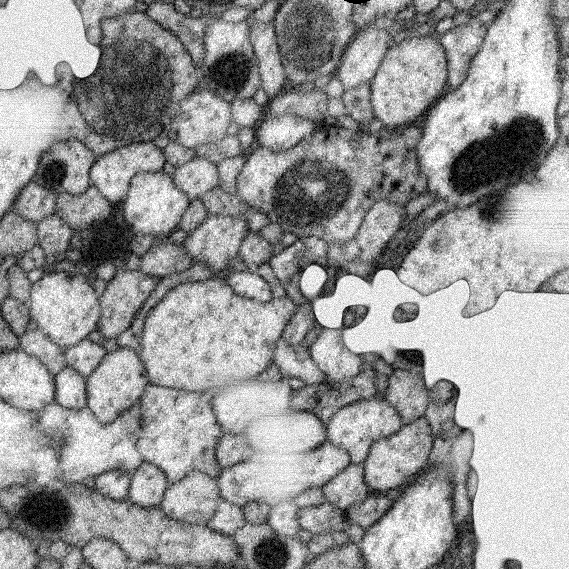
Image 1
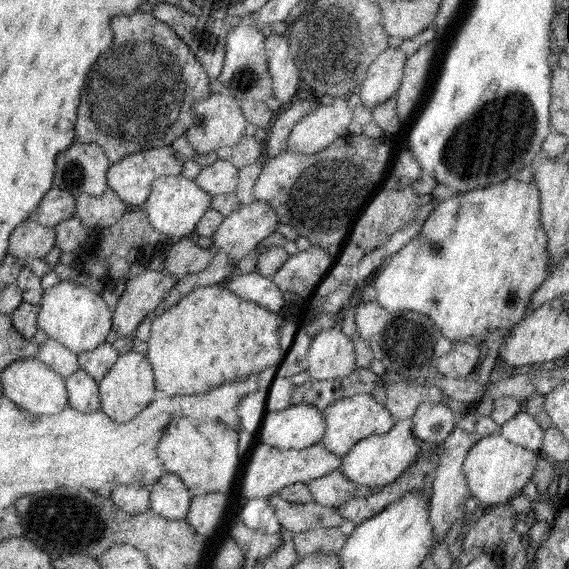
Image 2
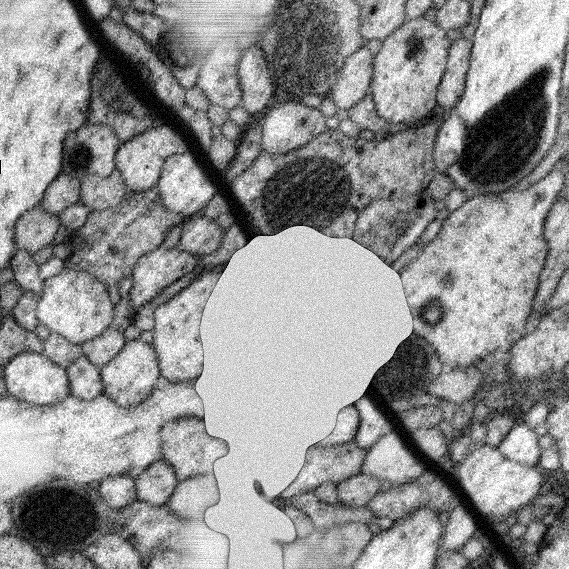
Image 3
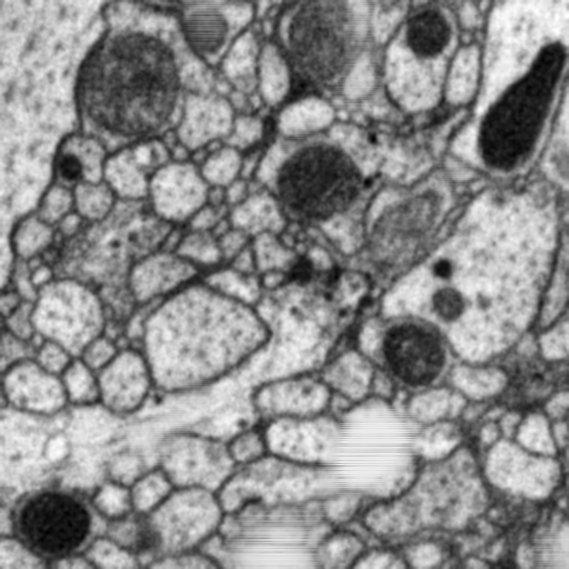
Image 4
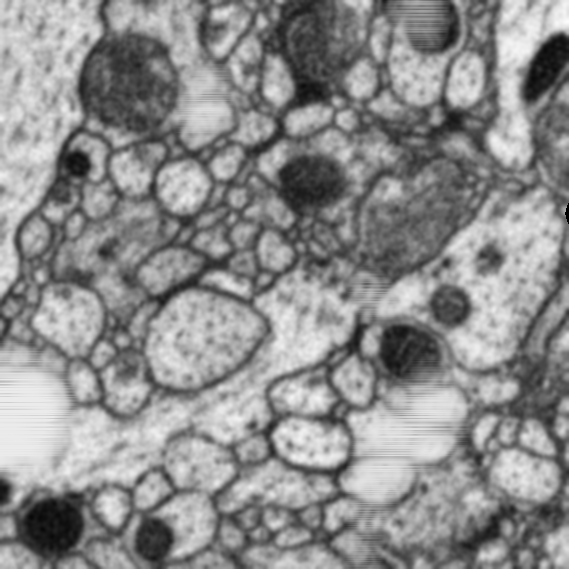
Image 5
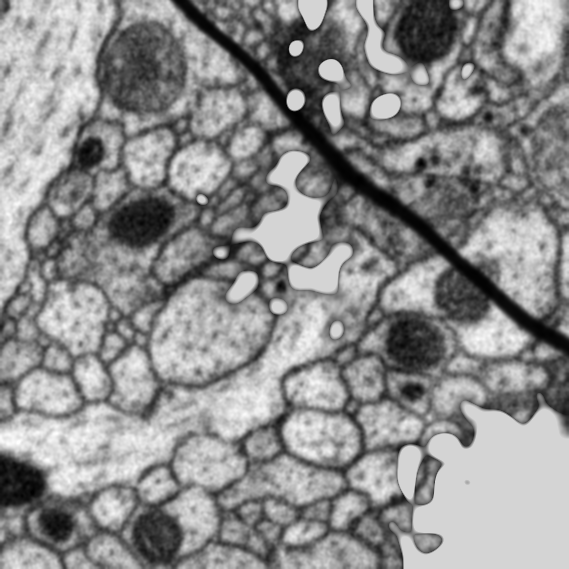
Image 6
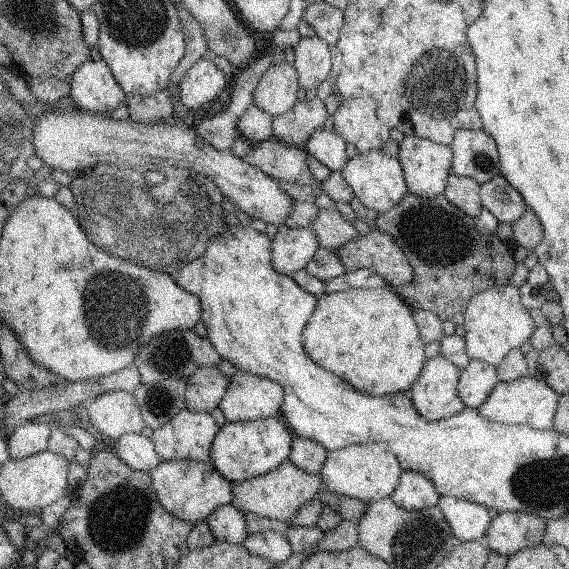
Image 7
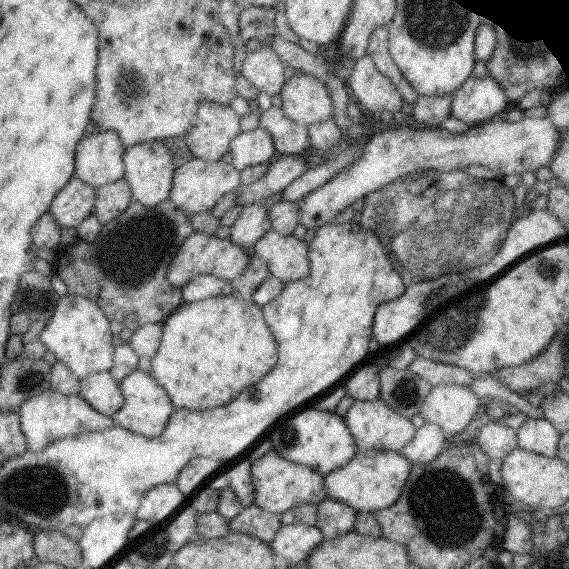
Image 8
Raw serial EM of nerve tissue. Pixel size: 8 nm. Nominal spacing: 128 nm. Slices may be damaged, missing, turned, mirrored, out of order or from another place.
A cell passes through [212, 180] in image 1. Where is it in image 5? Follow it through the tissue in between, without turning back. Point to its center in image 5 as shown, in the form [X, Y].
[225, 163]

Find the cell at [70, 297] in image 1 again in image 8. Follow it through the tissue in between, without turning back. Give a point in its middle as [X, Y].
[79, 335]

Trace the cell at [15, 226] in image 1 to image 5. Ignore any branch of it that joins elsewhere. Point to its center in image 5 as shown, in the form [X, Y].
[35, 236]

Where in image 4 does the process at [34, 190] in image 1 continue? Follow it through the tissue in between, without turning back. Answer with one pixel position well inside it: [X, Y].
[57, 201]

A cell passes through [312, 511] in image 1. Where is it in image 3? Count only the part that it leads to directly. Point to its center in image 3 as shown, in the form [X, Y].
[326, 517]

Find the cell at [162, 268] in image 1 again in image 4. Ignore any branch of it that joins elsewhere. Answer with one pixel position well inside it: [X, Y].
[201, 248]

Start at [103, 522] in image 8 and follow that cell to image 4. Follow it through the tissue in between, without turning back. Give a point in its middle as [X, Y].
[114, 501]

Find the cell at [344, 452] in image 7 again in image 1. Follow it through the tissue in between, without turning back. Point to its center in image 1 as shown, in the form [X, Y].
[179, 434]

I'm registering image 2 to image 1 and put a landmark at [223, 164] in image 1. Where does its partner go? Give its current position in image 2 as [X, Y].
[236, 170]

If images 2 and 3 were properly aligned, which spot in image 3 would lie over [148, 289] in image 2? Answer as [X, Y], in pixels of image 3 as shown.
[150, 275]

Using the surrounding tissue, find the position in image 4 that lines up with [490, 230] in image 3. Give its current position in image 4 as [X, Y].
[498, 224]

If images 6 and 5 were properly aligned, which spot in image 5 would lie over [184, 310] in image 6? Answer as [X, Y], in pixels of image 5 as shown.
[177, 318]

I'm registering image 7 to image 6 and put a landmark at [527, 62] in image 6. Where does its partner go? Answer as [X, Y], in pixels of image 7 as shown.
[34, 54]

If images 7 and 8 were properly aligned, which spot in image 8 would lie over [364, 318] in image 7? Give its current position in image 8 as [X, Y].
[211, 329]

